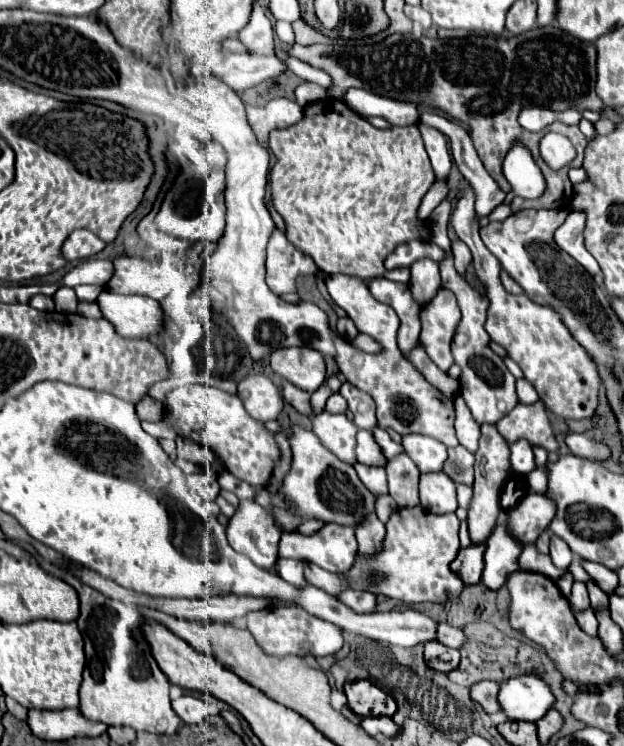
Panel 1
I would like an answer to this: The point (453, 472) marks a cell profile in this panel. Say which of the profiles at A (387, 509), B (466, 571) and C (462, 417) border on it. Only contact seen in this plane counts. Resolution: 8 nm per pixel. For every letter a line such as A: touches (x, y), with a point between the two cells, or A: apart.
A: apart
B: apart
C: touches (466, 448)

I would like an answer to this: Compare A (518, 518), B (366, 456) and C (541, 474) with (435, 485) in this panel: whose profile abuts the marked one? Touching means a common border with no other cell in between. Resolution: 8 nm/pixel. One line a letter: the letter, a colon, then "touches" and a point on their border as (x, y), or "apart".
A: apart
B: apart
C: apart

